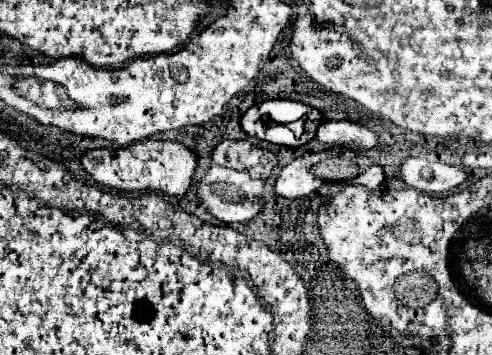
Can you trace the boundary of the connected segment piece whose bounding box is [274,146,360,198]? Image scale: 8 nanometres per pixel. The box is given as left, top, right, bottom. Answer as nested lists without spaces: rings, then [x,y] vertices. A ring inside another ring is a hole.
[[[332,146],[320,154],[304,154],[304,156],[298,156],[294,158],[290,164],[286,164],[282,170],[280,170],[280,176],[276,178],[274,182],[274,192],[276,196],[282,196],[282,198],[302,198],[302,196],[308,196],[310,192],[316,192],[324,180],[310,174],[308,168],[328,156],[342,156],[342,154],[348,154],[348,160],[354,162],[356,166],[360,164],[358,162],[358,156],[354,156],[348,148],[344,146]]]

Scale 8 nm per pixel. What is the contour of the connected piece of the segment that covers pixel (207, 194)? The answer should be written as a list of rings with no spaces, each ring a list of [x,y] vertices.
[[[212,164],[206,170],[204,178],[196,182],[196,194],[200,204],[204,204],[204,208],[220,222],[226,222],[226,224],[248,222],[252,216],[262,212],[262,184],[264,184],[262,180],[250,178],[248,172],[238,172],[232,168]]]

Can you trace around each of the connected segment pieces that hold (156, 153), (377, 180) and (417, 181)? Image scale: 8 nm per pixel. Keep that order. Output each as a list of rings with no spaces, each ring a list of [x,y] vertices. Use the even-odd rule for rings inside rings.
[[[146,140],[146,142],[136,142],[132,146],[88,150],[80,158],[80,164],[88,178],[92,178],[94,182],[104,184],[108,188],[114,188],[114,190],[162,192],[168,196],[180,196],[188,190],[188,186],[192,182],[196,158],[182,144],[162,142],[162,140]]]
[[[360,166],[360,174],[350,178],[350,184],[360,184],[370,190],[380,188],[382,182],[384,182],[384,172],[380,166]]]
[[[404,158],[398,166],[398,176],[406,182],[406,186],[430,196],[438,196],[460,186],[468,178],[468,172],[436,160]]]

